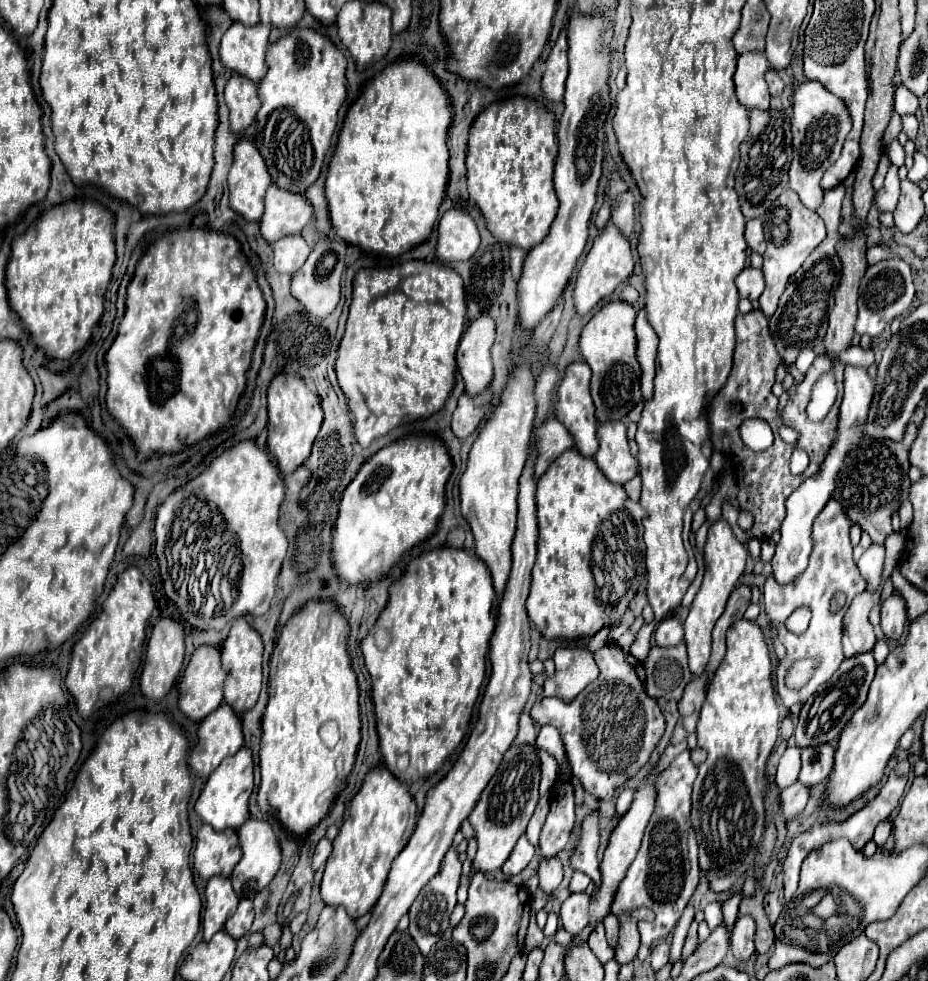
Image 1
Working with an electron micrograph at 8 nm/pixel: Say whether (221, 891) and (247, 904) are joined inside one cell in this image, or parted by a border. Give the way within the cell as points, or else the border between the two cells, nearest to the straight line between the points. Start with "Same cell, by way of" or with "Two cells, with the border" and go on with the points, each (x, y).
Two cells, with the border (224, 930), (224, 926), (227, 922), (227, 919), (230, 919), (235, 914), (240, 898)

